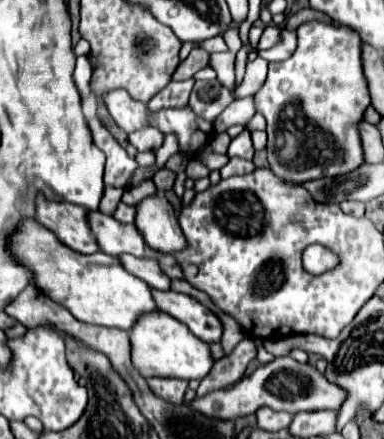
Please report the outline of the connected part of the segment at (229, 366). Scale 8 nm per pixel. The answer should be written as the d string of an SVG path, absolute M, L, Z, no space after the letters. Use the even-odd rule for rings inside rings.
M245 337L233 349L233 353L229 353L227 357L221 357L221 359L213 361L213 369L201 381L201 385L197 389L197 395L205 395L205 393L209 393L213 389L225 389L227 385L235 385L243 377L247 363L251 359L255 359L255 355L257 355L255 341L249 339L249 337Z

